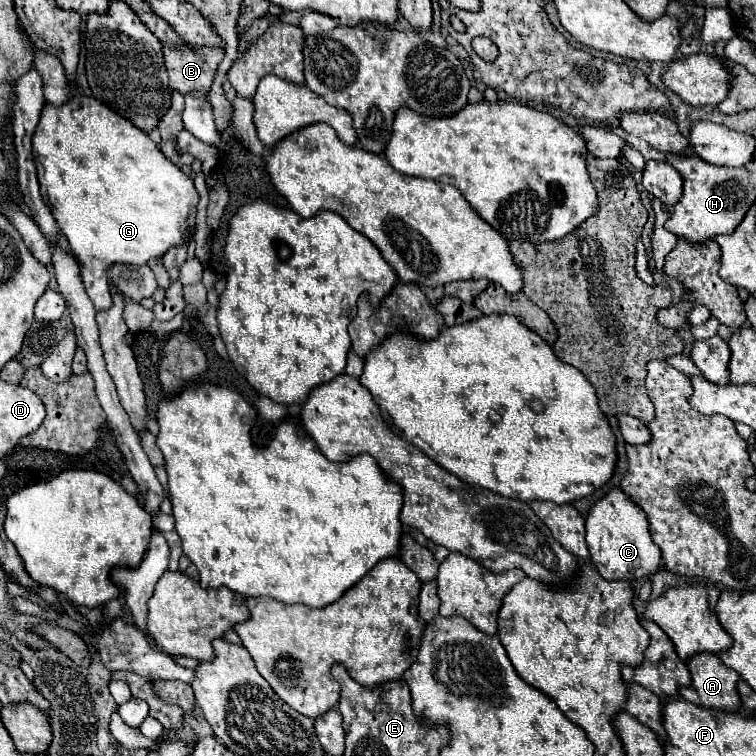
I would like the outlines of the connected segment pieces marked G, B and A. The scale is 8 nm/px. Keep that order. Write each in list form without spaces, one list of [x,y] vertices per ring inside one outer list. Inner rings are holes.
[[[74,96],[62,106],[46,104],[34,134],[34,160],[42,198],[50,206],[60,232],[68,238],[72,254],[80,262],[86,292],[98,312],[112,306],[106,278],[112,264],[146,264],[150,258],[162,258],[170,248],[184,244],[196,224],[200,196],[194,188],[194,180],[168,160],[146,132],[114,114],[96,98]]]
[[[186,44],[182,50],[170,50],[164,46],[164,62],[170,76],[170,88],[184,96],[198,94],[200,98],[208,98],[222,58],[224,52],[218,48],[206,50]]]
[[[696,654],[688,662],[692,674],[692,686],[682,688],[680,696],[702,708],[712,708],[720,712],[738,712],[740,696],[736,692],[736,682],[740,674],[714,654]]]

